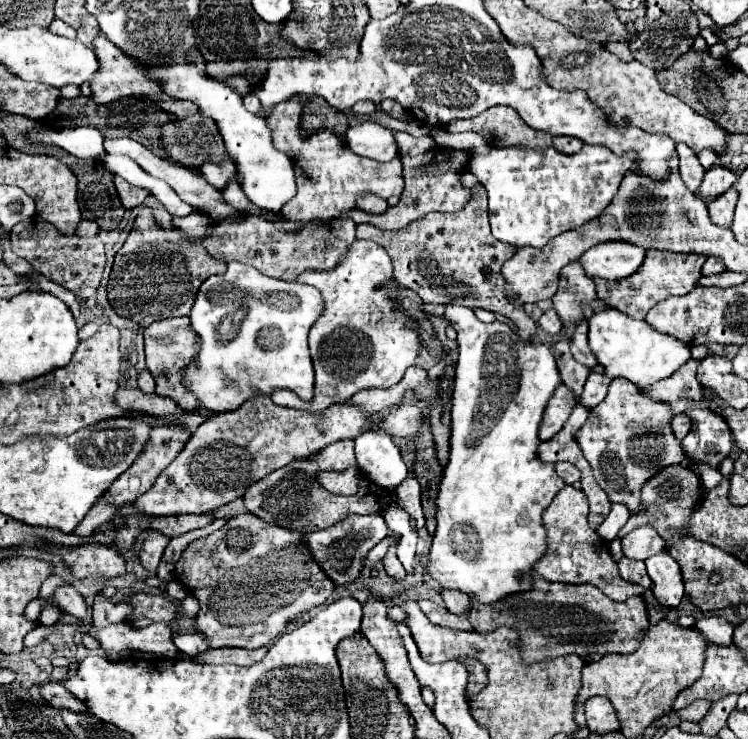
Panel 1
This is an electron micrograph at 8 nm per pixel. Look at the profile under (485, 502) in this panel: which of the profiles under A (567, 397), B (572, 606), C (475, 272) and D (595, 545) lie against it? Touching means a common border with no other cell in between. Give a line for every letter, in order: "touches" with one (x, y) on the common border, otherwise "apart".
A: touches (543, 412)
B: touches (505, 597)
C: touches (448, 304)
D: touches (545, 529)

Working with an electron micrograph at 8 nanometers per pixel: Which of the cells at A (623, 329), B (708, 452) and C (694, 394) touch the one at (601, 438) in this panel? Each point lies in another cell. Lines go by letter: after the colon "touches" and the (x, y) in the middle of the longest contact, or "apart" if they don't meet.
A: touches (609, 385)
B: touches (682, 448)
C: touches (660, 401)

